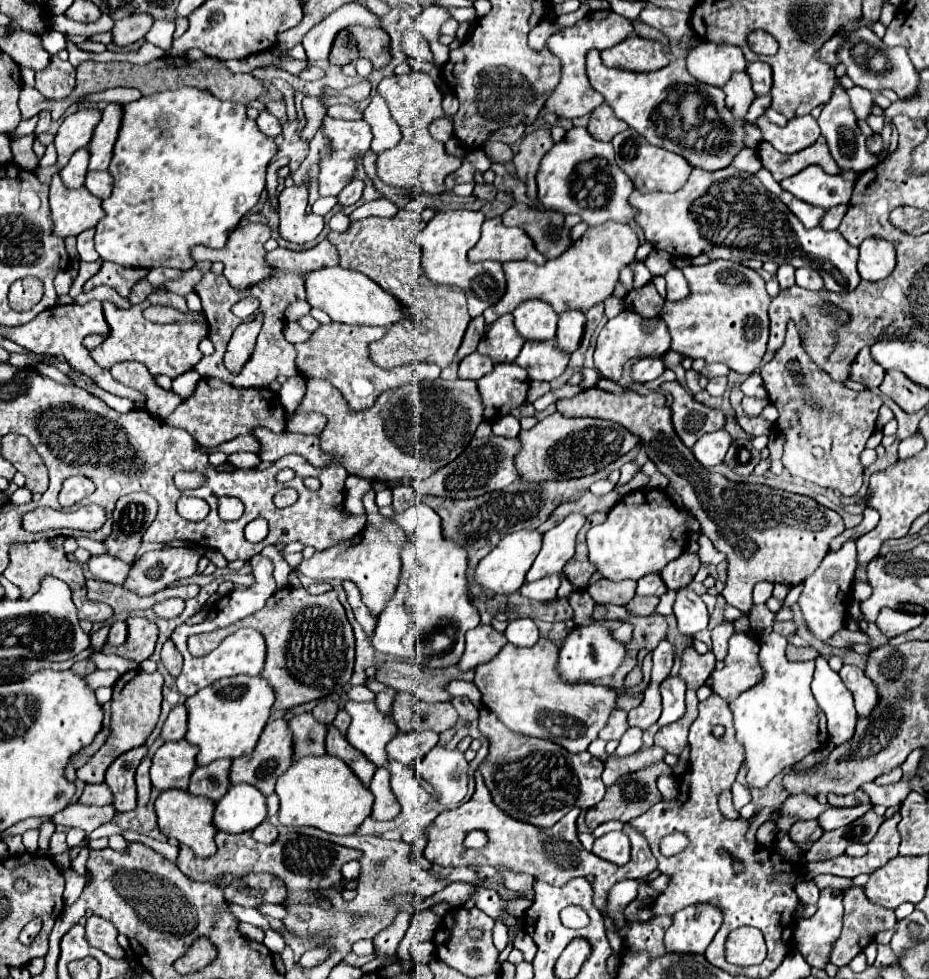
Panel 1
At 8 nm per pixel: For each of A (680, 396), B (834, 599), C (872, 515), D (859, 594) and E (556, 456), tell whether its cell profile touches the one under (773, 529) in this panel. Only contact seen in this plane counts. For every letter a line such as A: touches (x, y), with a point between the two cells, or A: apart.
A: touches (676, 430)
B: touches (818, 567)
C: touches (835, 538)
D: apart
E: touches (602, 419)

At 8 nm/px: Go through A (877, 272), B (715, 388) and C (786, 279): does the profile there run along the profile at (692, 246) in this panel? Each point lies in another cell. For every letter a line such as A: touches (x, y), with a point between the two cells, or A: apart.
A: touches (857, 263)
B: apart
C: touches (789, 264)

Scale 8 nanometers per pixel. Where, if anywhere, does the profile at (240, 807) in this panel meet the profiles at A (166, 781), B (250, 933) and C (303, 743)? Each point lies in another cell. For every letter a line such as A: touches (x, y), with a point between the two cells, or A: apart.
A: apart
B: apart
C: apart

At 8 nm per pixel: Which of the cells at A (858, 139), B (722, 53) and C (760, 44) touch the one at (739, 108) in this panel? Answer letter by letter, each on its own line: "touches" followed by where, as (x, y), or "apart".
A: apart
B: touches (730, 77)
C: apart

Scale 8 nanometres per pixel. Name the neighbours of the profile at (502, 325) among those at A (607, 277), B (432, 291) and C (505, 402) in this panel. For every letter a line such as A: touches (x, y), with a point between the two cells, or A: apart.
A: touches (498, 318)
B: apart
C: touches (504, 362)

